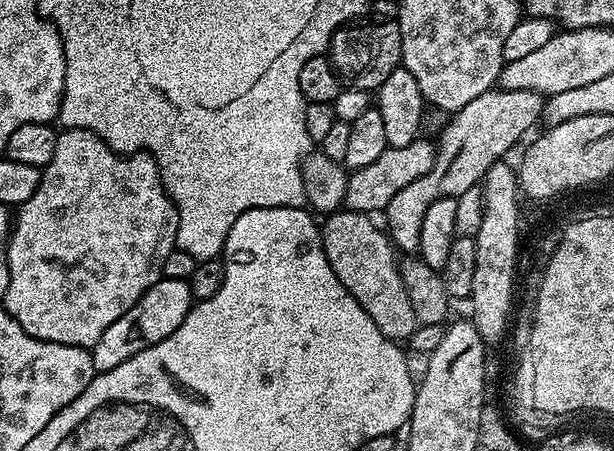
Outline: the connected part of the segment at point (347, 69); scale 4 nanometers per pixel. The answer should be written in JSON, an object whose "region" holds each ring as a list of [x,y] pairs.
{"region":[[[356,20],[347,26],[339,26],[330,40],[326,54],[336,70],[337,78],[345,87],[375,92],[379,90],[382,80],[386,80],[386,76],[390,76],[390,72],[394,72],[394,68],[401,65],[402,32],[400,25],[395,20],[388,20],[388,22],[364,21],[368,20]]]}

